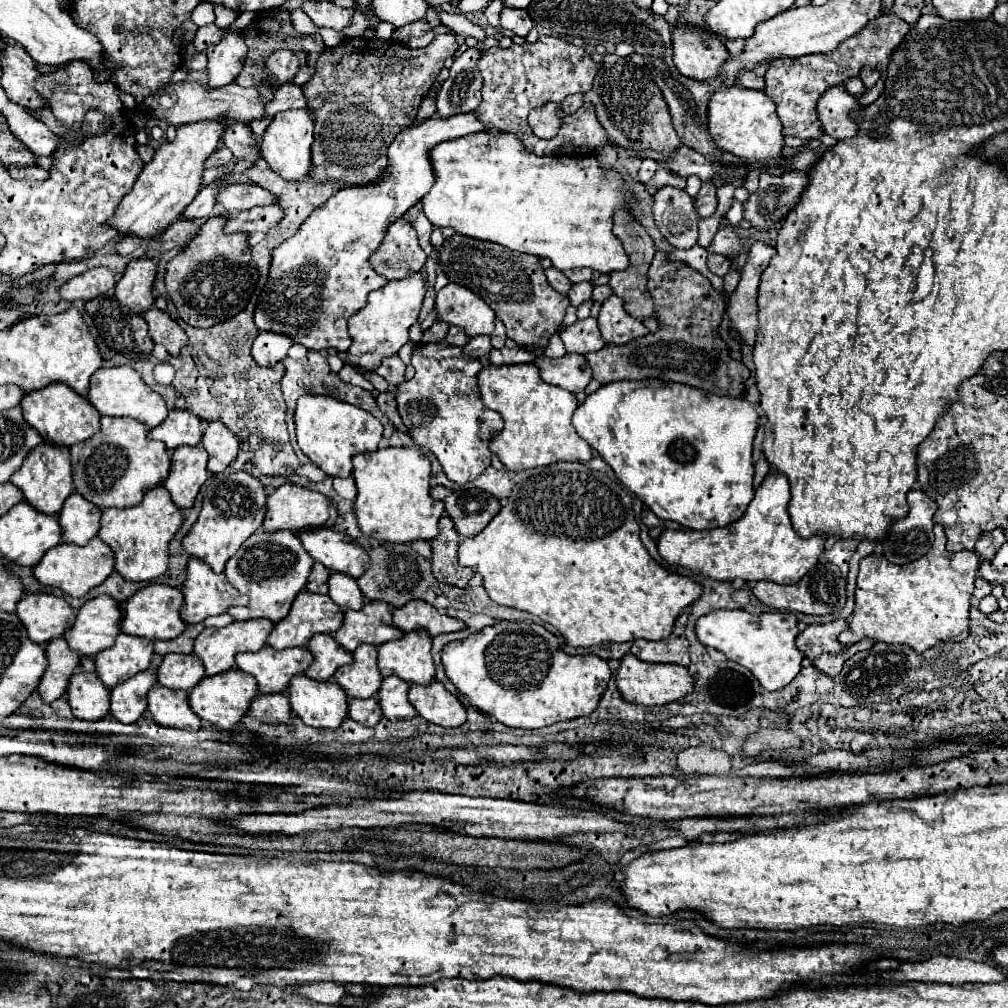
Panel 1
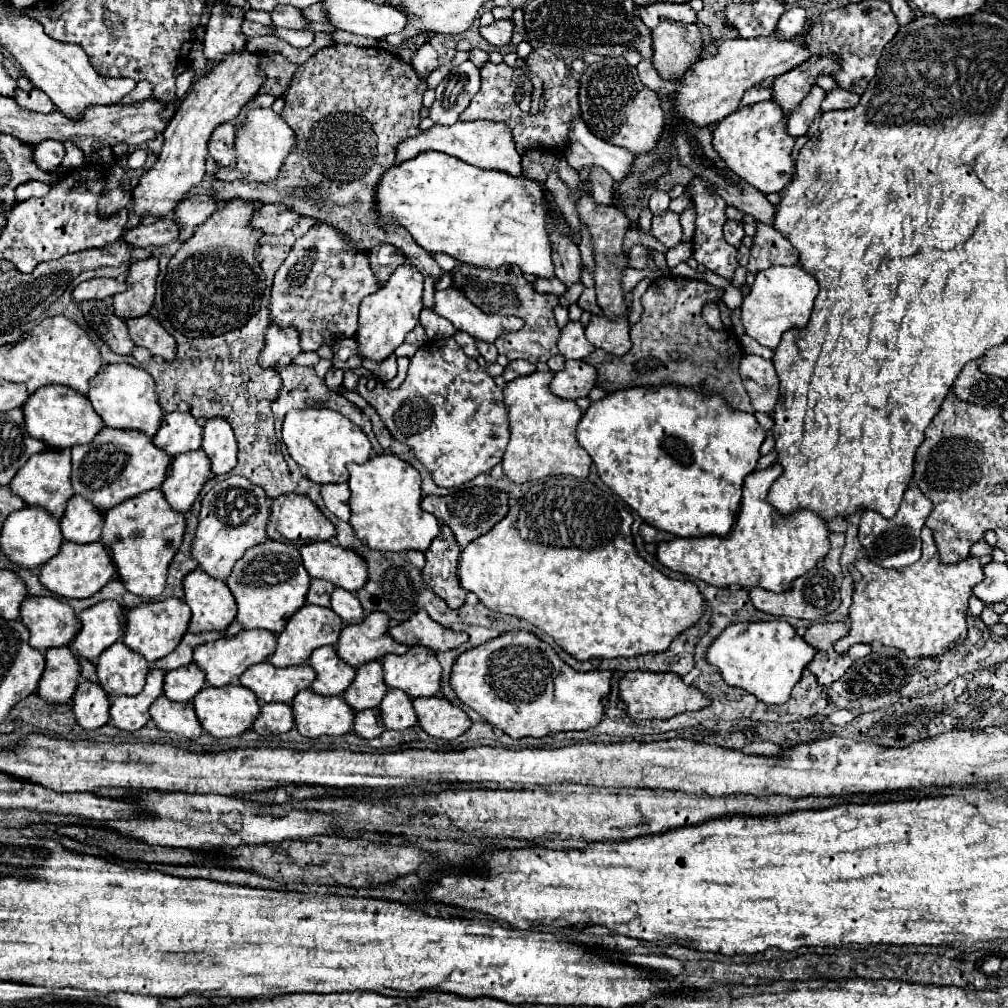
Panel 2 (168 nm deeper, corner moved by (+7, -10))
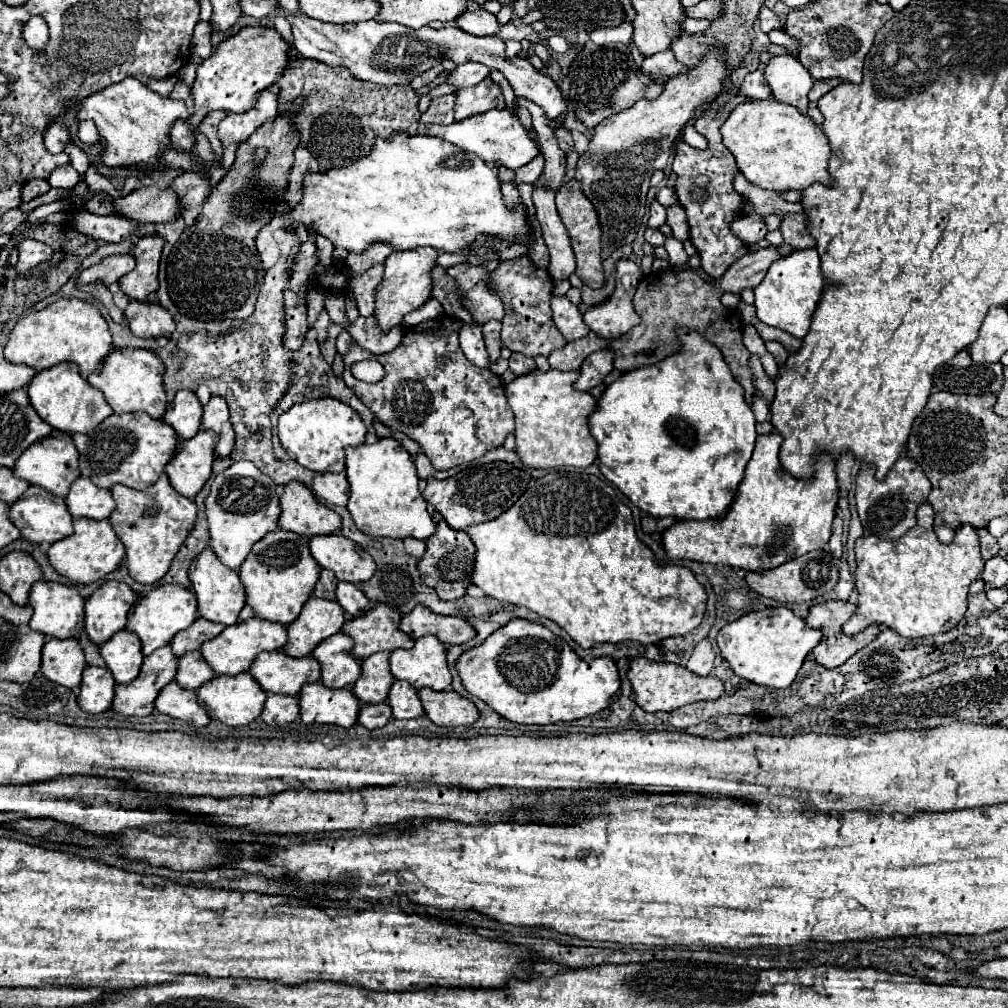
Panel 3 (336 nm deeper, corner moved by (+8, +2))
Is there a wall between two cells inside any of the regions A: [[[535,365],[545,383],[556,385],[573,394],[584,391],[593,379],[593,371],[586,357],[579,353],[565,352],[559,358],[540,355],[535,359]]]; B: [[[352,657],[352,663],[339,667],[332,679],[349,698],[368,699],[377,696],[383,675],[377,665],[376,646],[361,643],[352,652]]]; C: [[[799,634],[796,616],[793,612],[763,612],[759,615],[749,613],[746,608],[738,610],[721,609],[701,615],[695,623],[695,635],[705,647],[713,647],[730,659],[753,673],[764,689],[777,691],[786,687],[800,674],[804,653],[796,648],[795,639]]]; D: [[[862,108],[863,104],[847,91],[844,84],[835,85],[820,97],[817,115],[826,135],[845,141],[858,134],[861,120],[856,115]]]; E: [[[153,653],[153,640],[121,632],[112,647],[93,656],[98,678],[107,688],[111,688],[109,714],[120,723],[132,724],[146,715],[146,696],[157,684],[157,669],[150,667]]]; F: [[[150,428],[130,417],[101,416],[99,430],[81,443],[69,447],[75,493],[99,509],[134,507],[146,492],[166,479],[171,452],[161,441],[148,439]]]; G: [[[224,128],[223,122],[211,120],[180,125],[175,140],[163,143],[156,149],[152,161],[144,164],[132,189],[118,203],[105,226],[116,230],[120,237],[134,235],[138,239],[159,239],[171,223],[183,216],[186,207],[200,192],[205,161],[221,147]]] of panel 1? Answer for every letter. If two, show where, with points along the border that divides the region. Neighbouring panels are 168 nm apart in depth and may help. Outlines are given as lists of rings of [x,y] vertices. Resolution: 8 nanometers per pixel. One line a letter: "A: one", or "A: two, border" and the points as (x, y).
A: one
B: one
C: one
D: one
E: two, border (150, 667), (126, 678), (122, 682), (118, 682), (111, 688)
F: one
G: one

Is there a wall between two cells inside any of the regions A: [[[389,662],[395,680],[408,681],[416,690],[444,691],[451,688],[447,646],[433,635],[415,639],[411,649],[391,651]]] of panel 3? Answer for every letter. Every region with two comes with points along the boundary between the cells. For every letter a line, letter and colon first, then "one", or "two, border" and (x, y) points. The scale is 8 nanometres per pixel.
A: one

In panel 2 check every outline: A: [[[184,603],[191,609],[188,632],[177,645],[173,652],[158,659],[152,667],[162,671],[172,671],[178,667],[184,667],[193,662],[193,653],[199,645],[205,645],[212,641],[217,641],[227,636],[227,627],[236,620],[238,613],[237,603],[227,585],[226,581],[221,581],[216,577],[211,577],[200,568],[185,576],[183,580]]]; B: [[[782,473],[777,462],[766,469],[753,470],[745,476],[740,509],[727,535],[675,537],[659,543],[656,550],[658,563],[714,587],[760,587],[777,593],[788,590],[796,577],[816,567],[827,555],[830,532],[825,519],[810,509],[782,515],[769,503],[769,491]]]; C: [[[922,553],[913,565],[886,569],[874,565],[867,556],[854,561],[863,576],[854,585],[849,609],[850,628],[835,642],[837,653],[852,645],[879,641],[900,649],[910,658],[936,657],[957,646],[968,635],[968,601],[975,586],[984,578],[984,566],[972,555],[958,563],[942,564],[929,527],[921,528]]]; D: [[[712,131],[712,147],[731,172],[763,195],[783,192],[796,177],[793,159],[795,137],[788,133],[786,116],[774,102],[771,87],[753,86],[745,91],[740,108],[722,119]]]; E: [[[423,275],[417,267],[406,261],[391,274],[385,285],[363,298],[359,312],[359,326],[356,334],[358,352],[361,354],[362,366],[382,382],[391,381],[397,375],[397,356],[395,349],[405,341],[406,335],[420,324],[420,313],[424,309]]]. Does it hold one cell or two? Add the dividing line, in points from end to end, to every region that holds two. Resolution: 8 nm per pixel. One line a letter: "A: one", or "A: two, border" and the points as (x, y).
A: two, border (225, 631), (206, 631), (188, 632)
B: one
C: one
D: two, border (773, 100), (770, 99), (740, 106)
E: two, border (393, 352), (380, 361), (369, 358), (362, 360)

